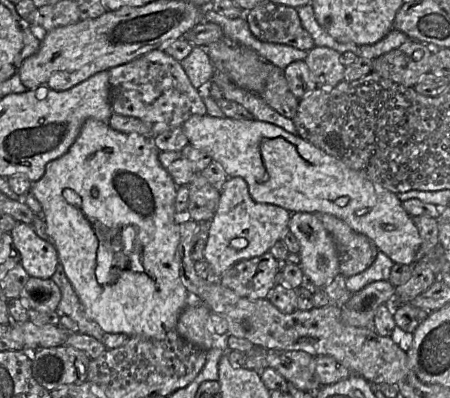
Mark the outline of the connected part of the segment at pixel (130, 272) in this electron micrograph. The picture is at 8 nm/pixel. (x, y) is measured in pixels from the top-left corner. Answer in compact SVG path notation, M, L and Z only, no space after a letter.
M87 119L81 127L78 137L61 157L47 163L44 175L33 182L32 193L42 206L42 217L47 225L50 243L58 252L59 263L63 265L67 278L74 288L87 316L109 333L125 333L130 337L163 338L168 332L175 331L181 312L190 303L203 303L197 296L191 296L183 285L179 275L179 263L176 252L180 243L180 219L175 211L177 185L159 161L159 151L153 145L152 138L138 133L122 133L112 129L108 122Z

